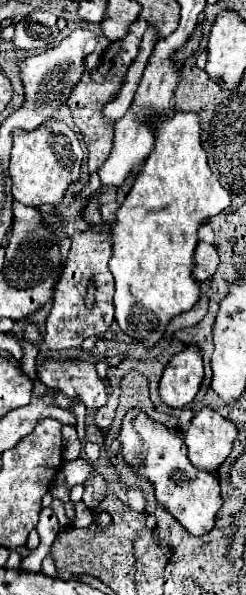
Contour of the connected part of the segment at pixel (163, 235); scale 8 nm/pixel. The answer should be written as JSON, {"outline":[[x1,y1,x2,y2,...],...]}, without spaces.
{"outline":[[174,112,168,118,156,120,154,132,154,150,142,164,140,176,134,180,132,190,116,212,116,224,112,232,114,254,110,258,110,272,116,280,116,322,124,334,136,338,136,342,142,342,148,350,152,350,164,340,166,326,174,316,192,310,200,300,200,286,192,276,198,228,210,216,216,216,230,206,228,192,220,186,218,178,208,168,206,152,200,146,198,116,194,112]]}

